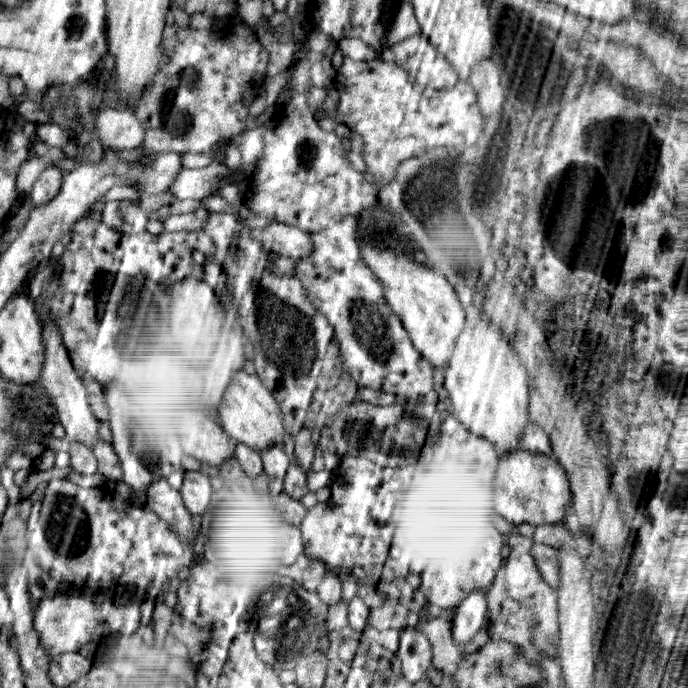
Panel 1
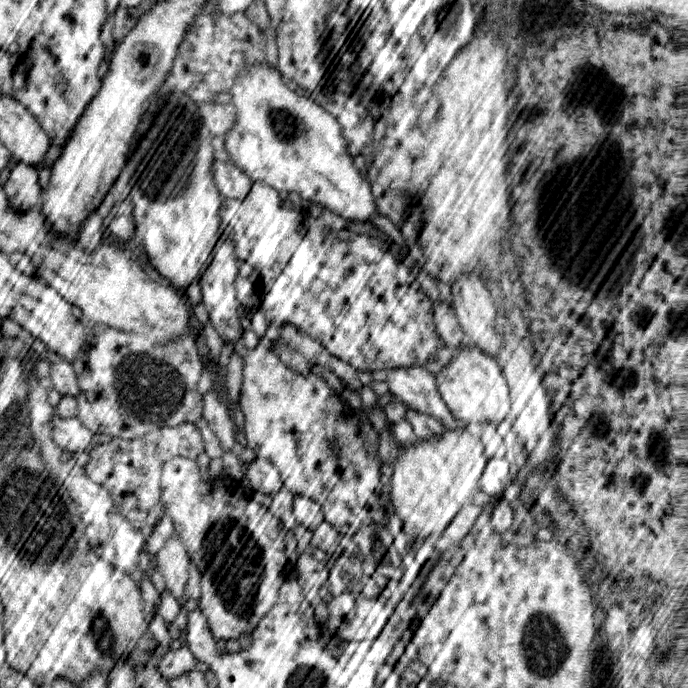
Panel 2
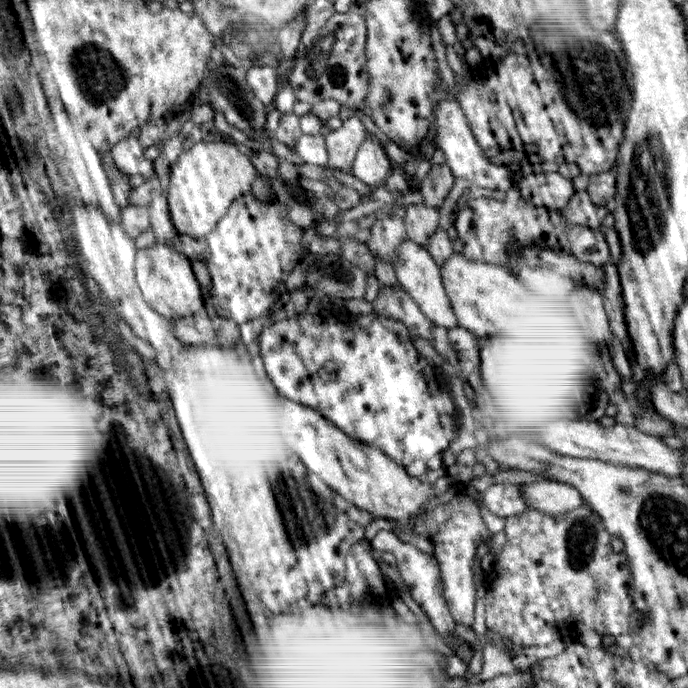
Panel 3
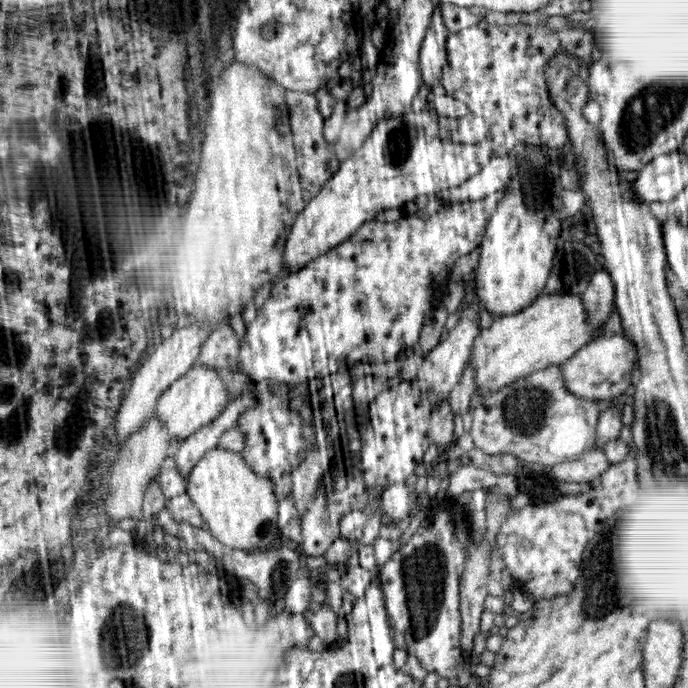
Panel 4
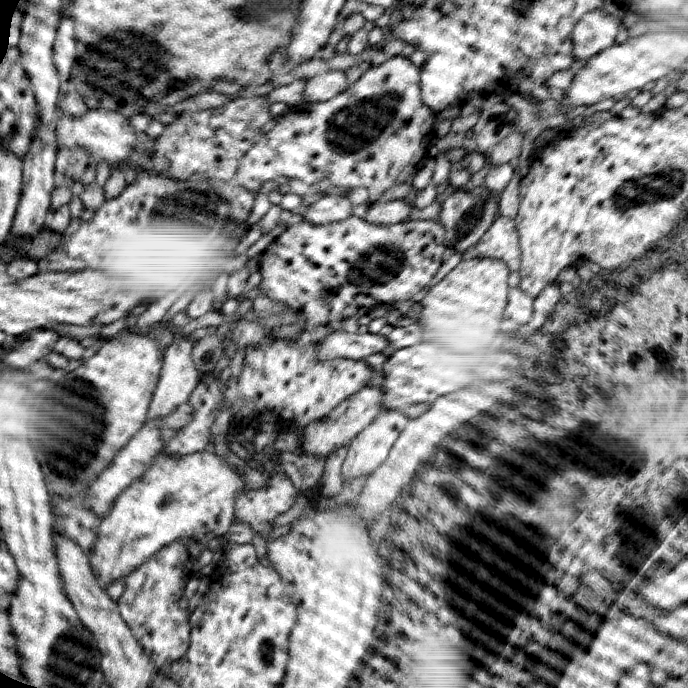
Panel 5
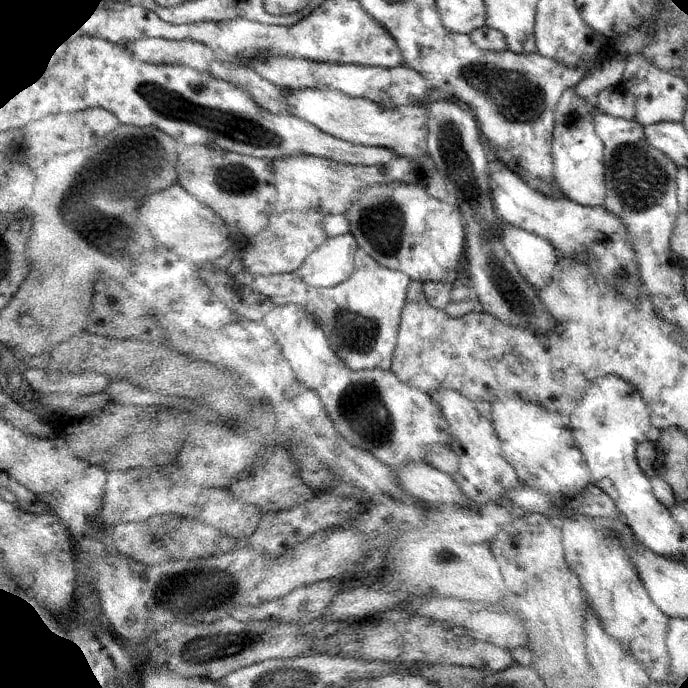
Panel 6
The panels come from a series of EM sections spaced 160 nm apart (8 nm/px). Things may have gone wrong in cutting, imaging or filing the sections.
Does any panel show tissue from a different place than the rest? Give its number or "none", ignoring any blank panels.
6

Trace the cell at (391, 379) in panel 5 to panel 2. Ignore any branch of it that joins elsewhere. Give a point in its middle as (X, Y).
(474, 387)

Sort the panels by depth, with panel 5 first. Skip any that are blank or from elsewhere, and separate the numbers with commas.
5, 2, 4, 3, 1

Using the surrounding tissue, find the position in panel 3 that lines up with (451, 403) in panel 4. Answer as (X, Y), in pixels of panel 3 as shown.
(444, 271)

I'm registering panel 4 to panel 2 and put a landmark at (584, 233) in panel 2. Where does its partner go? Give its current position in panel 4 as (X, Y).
(114, 213)

